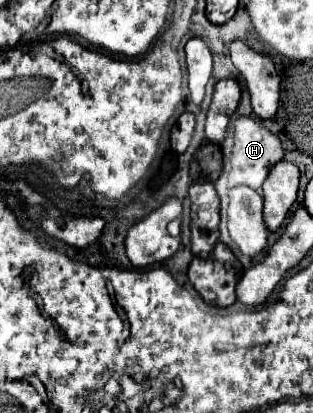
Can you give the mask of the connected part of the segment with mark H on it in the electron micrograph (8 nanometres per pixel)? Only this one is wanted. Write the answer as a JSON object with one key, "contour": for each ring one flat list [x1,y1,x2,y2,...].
{"contour":[[240,117,234,121,234,147,232,147,232,171,228,177,228,187,238,187,238,185,246,185,252,187,254,191,262,193,262,183,266,181,270,169,284,159,284,149,280,139,270,133,268,129,264,129,262,125,258,125,254,119,250,117]]}

